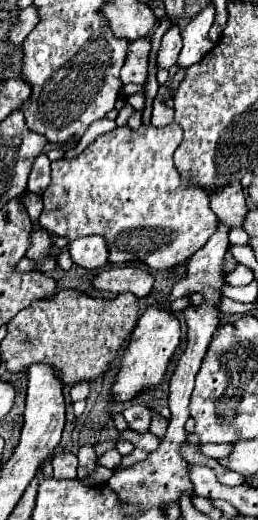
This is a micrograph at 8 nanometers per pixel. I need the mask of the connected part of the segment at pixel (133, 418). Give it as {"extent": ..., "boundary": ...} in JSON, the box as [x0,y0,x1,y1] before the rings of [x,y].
{"extent":[122,404,150,432],"boundary":[[[134,404],[130,408],[126,408],[122,412],[124,420],[128,422],[128,426],[132,430],[138,430],[138,432],[146,432],[148,426],[150,426],[150,410],[146,406],[140,406],[140,404]]]}

